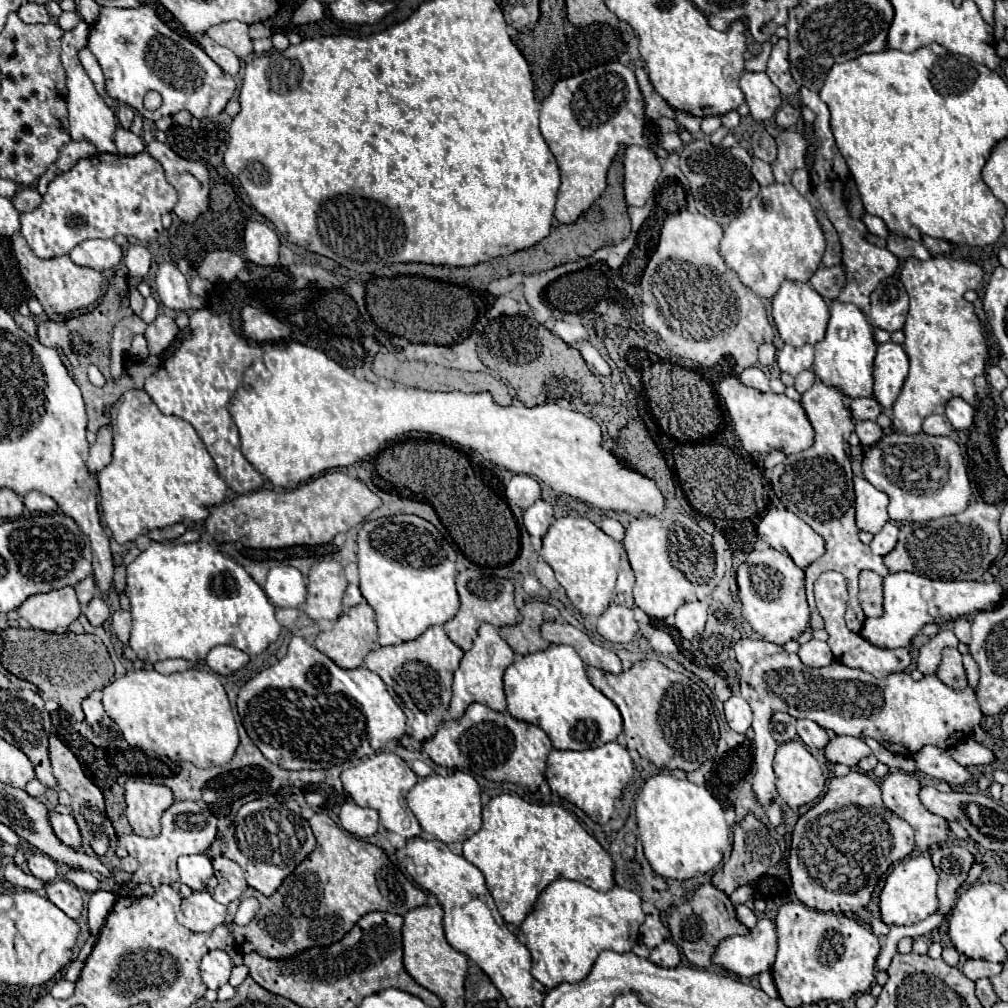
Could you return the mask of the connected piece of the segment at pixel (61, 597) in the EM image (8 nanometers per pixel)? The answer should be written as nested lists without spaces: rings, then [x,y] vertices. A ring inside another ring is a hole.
[[[62,587],[44,595],[32,595],[18,607],[20,617],[34,629],[62,633],[78,619],[80,603],[72,587]]]

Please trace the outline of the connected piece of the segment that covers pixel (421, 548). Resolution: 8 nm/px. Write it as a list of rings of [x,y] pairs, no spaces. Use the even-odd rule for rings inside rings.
[[[390,515],[366,521],[358,529],[360,591],[376,611],[380,645],[416,639],[432,625],[444,625],[458,613],[454,587],[456,553],[440,531],[418,515]]]

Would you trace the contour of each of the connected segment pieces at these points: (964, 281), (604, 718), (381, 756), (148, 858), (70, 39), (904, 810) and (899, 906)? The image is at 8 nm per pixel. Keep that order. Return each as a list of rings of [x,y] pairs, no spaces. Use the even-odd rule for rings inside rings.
[[[936,255],[928,261],[906,259],[900,281],[910,297],[910,311],[904,325],[904,351],[910,357],[910,373],[904,387],[892,405],[892,423],[900,433],[920,433],[922,421],[928,415],[944,413],[950,397],[962,397],[975,406],[974,377],[984,375],[988,349],[984,345],[984,331],[974,305],[964,299],[968,289],[980,291],[984,271],[972,259]]]
[[[550,645],[544,651],[516,657],[504,671],[508,713],[520,721],[538,725],[550,737],[554,749],[592,749],[616,741],[622,731],[618,707],[604,697],[586,677],[584,663],[568,645]]]
[[[378,753],[374,757],[364,759],[360,765],[346,769],[340,775],[346,793],[360,805],[360,807],[372,807],[380,813],[380,823],[388,831],[394,831],[406,839],[410,837],[422,837],[422,827],[410,807],[406,805],[406,793],[418,783],[418,775],[412,771],[412,767],[398,757],[396,753]]]
[[[176,801],[170,809],[164,811],[164,823],[162,823],[162,833],[156,839],[142,839],[140,835],[120,835],[116,843],[124,847],[132,857],[138,859],[139,868],[134,877],[126,883],[120,885],[118,891],[122,895],[128,895],[128,891],[140,883],[150,883],[154,887],[160,885],[174,885],[178,881],[178,871],[176,871],[176,859],[180,855],[192,855],[192,853],[204,853],[210,843],[216,839],[216,817],[204,803],[196,801]]]
[[[80,21],[74,29],[64,31],[62,35],[62,65],[66,71],[66,85],[68,85],[68,123],[70,123],[70,135],[72,139],[88,139],[92,141],[100,153],[116,153],[116,145],[114,145],[114,129],[118,127],[116,117],[112,113],[112,109],[108,109],[104,105],[104,101],[100,99],[98,91],[94,89],[94,83],[90,81],[88,73],[84,71],[78,53],[86,47],[88,43],[88,33],[90,27]]]
[[[892,771],[892,773],[888,773],[888,775],[882,779],[882,783],[880,783],[884,805],[886,805],[894,815],[898,815],[900,819],[904,819],[904,821],[914,829],[916,849],[918,849],[920,853],[924,853],[924,851],[928,851],[930,845],[946,841],[950,829],[948,829],[948,821],[946,821],[944,817],[938,817],[938,815],[930,813],[930,811],[922,805],[920,797],[918,797],[920,787],[922,787],[922,785],[920,785],[920,779],[918,779],[914,773],[906,773],[906,771]]]
[[[912,857],[900,861],[888,875],[880,893],[882,921],[888,925],[916,925],[918,921],[926,919],[930,913],[938,909],[936,885],[938,885],[938,873],[930,857]]]

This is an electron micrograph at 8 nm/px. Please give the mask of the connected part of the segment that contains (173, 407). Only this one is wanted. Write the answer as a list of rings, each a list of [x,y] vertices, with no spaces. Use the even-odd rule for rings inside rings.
[[[204,309],[190,315],[190,331],[190,337],[182,341],[180,349],[158,369],[158,373],[146,379],[144,391],[164,415],[182,417],[196,429],[210,457],[214,459],[218,473],[234,493],[256,491],[262,487],[264,479],[240,453],[238,429],[226,407],[242,379],[244,369],[254,360],[261,360],[261,367],[264,367],[264,343],[244,339],[242,335],[234,333],[226,315],[212,315]]]

